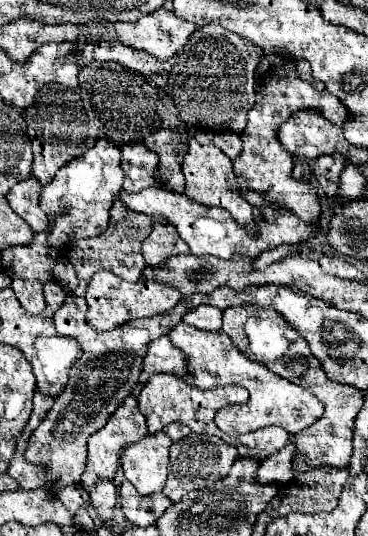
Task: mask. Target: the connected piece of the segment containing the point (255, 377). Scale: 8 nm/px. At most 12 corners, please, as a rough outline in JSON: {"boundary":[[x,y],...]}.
{"boundary":[[180,322],[168,338],[186,354],[182,380],[250,392],[246,430],[308,428],[324,406],[308,390],[248,360],[222,330]]}

